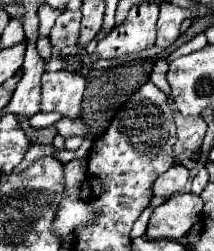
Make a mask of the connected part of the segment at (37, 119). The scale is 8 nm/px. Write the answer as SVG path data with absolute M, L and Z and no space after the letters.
M36 113L36 115L32 115L28 121L30 121L30 125L32 125L34 129L44 129L44 127L54 125L58 119L60 119L60 117L58 117L56 113Z

